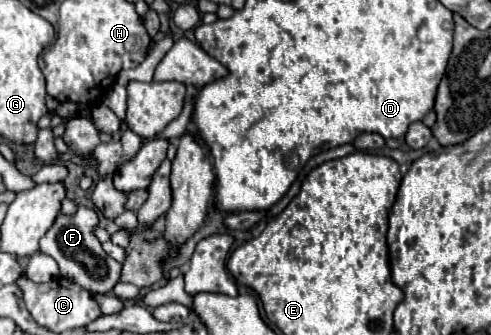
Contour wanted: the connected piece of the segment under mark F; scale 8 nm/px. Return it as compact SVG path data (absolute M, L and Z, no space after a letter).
M78 205L74 215L58 213L54 225L40 239L40 251L50 255L58 263L62 277L72 279L90 293L110 293L112 287L120 281L122 265L104 253L102 243L94 235L96 227L98 227L98 215L94 209L86 205Z

